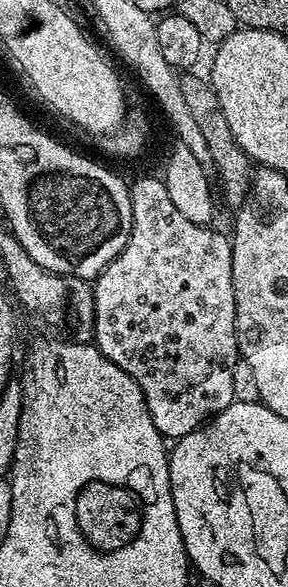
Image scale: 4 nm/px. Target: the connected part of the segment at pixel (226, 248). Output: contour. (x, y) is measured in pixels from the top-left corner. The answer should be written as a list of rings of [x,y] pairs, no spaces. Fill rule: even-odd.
[[[161,176],[158,177],[142,177],[138,182],[133,182],[130,185],[130,202],[132,203],[132,231],[128,235],[128,243],[120,251],[120,255],[116,259],[112,259],[112,263],[108,263],[108,267],[104,267],[104,271],[93,282],[94,287],[94,339],[93,344],[98,346],[100,352],[108,359],[112,359],[112,363],[116,363],[116,367],[120,367],[120,371],[124,371],[128,375],[132,375],[134,382],[140,387],[140,391],[144,395],[144,403],[148,403],[148,411],[152,415],[152,423],[156,423],[156,427],[162,432],[163,438],[177,439],[188,435],[197,429],[199,425],[210,420],[214,414],[224,411],[230,404],[233,403],[234,392],[232,391],[232,370],[236,368],[236,363],[240,359],[238,352],[238,336],[236,335],[236,299],[232,291],[232,241],[229,236],[226,237],[222,233],[217,233],[214,227],[205,225],[197,225],[192,223],[192,219],[187,219],[174,204],[172,199],[168,199],[168,191],[166,190],[165,180]]]

